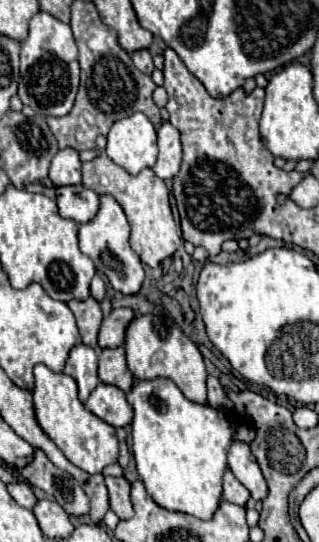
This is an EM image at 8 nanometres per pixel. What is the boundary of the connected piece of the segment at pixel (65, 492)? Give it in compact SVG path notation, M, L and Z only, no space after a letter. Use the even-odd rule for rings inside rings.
M34 448L34 458L30 464L26 464L24 468L18 468L18 472L36 488L44 490L46 494L54 496L56 502L74 516L82 516L88 514L90 510L90 502L86 492L82 490L82 486L78 486L78 482L74 482L74 478L70 474L66 474L64 470L60 470L58 466L54 466L50 462L50 458L46 458L46 454L38 448Z

